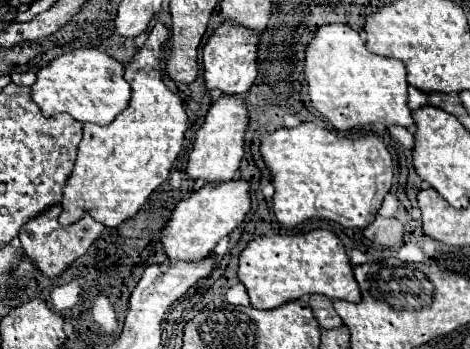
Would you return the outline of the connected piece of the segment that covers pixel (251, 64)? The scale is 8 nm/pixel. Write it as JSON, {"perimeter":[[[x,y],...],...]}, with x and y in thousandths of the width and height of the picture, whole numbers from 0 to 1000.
{"perimeter":[[[479,57],[440,115],[432,138],[432,195],[436,241],[449,264],[479,264],[513,275],[521,269],[547,223],[547,143],[551,143],[551,92],[538,92],[500,57]]]}

